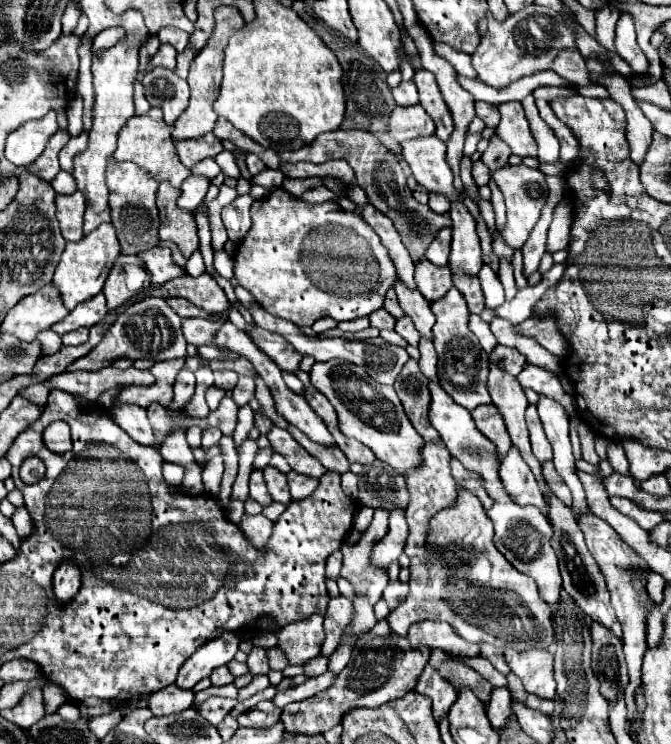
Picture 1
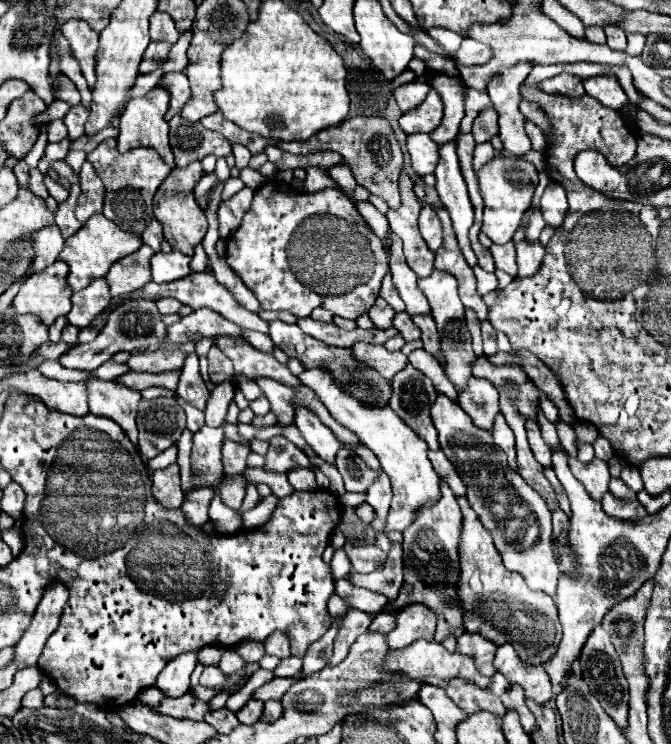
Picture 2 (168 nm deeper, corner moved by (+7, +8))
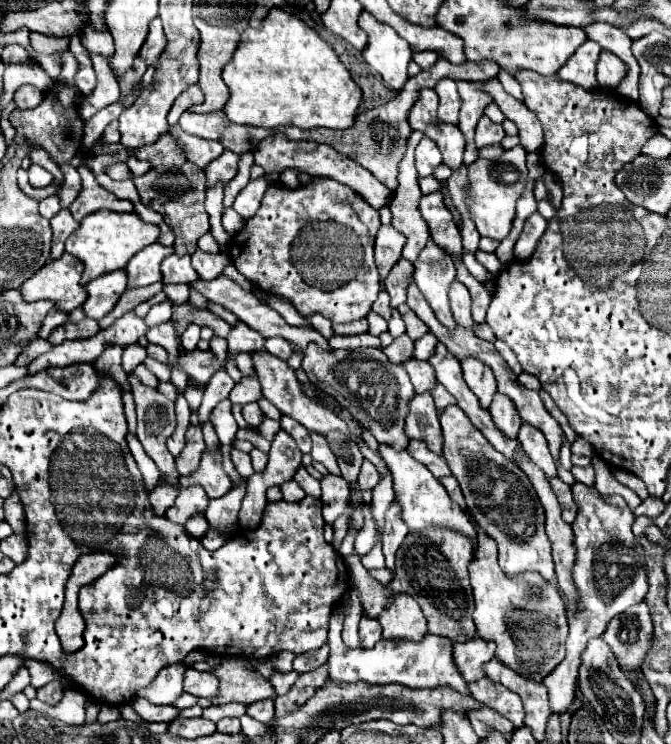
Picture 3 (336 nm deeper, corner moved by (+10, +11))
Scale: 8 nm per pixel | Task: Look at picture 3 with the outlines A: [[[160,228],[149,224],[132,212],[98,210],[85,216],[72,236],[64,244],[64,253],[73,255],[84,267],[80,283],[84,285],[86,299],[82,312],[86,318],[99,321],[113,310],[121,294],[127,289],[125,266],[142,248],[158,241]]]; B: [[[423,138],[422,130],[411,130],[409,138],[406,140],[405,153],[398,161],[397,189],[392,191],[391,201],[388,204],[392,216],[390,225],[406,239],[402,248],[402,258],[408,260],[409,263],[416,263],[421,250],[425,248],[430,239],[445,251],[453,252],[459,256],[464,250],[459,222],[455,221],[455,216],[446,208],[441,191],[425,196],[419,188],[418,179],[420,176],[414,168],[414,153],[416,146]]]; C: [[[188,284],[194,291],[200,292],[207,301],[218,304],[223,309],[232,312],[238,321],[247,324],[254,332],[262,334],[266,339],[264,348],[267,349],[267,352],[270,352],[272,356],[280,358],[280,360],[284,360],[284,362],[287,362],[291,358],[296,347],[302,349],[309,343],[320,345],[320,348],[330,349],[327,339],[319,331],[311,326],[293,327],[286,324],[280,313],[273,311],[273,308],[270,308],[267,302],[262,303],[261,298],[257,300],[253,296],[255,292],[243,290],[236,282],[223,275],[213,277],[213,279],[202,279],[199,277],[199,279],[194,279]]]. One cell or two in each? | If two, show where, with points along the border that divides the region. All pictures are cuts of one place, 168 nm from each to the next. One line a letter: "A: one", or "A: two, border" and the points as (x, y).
A: two, border (124, 269), (101, 274), (83, 284)
B: two, border (423, 195), (418, 202), (418, 211), (428, 227), (430, 238)
C: two, border (266, 339), (269, 336), (280, 336), (286, 339), (294, 348)

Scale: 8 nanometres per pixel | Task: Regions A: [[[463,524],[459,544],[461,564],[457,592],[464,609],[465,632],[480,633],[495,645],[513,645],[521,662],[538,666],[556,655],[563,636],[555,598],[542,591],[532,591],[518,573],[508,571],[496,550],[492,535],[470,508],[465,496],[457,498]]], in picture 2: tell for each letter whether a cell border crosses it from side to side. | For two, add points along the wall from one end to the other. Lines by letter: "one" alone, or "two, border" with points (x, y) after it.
A: one

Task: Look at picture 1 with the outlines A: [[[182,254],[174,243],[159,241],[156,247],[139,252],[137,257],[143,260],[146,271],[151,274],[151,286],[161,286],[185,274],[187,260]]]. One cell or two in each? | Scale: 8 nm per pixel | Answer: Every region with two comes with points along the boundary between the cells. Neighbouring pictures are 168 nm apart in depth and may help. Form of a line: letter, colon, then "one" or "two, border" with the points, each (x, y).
A: two, border (158, 245), (165, 245), (170, 250), (170, 258), (183, 269)

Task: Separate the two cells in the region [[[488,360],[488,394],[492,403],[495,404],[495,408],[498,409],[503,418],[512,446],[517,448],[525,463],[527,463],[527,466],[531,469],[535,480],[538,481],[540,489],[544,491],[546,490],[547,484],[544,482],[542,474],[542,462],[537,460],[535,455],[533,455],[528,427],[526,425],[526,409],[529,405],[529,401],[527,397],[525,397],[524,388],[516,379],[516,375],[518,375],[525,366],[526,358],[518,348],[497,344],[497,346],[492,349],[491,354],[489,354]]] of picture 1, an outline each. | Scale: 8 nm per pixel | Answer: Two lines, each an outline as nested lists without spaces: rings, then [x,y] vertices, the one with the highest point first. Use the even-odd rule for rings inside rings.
[[[497,344],[488,356],[490,362],[498,363],[511,376],[516,376],[525,366],[526,358],[518,348]]]
[[[490,361],[488,362],[487,388],[492,403],[495,404],[495,408],[498,409],[503,418],[512,446],[517,448],[525,463],[527,463],[527,466],[531,469],[535,480],[537,480],[538,485],[540,485],[540,489],[543,491],[546,490],[547,484],[544,482],[542,474],[542,462],[535,458],[530,445],[530,437],[526,425],[526,409],[529,405],[529,401],[527,397],[525,397],[524,388],[519,381],[517,381],[516,376],[511,376],[505,369],[499,367],[498,363]]]

